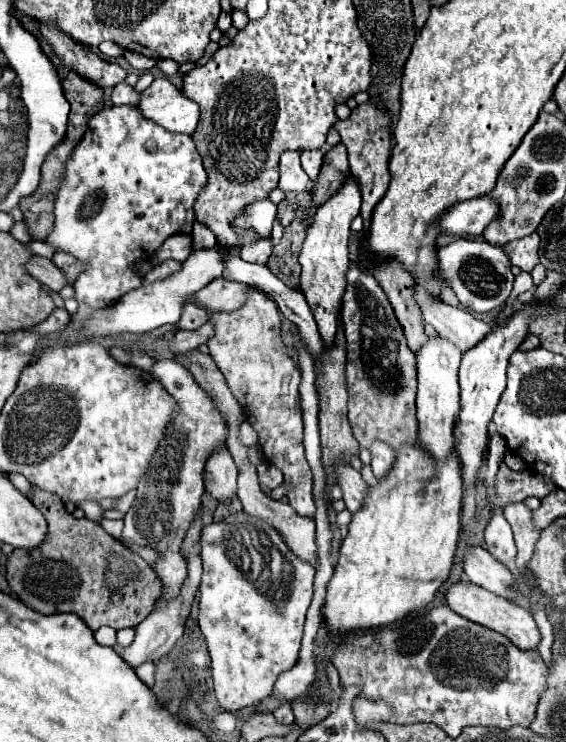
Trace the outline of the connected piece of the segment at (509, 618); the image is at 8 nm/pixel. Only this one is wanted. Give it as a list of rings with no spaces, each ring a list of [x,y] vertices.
[[[458,582],[454,586],[450,586],[450,590],[446,592],[446,600],[448,600],[448,606],[464,616],[466,620],[472,620],[476,624],[482,624],[490,630],[496,630],[500,634],[504,634],[514,646],[518,646],[520,650],[536,650],[542,636],[540,636],[540,630],[532,618],[532,612],[526,608],[526,606],[518,606],[506,598],[498,598],[496,594],[492,592],[486,592],[484,588],[476,586],[476,584],[464,584],[464,582]]]

